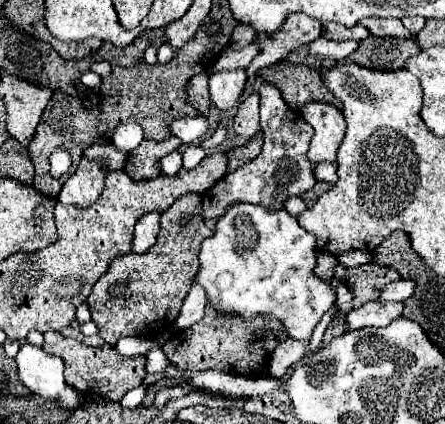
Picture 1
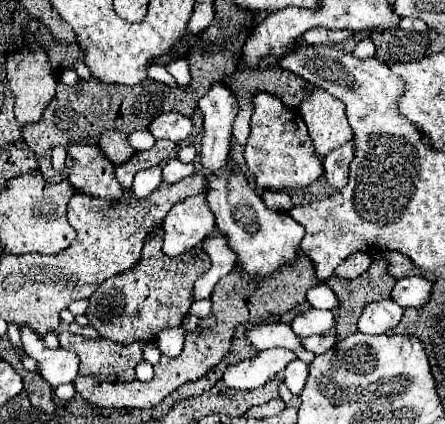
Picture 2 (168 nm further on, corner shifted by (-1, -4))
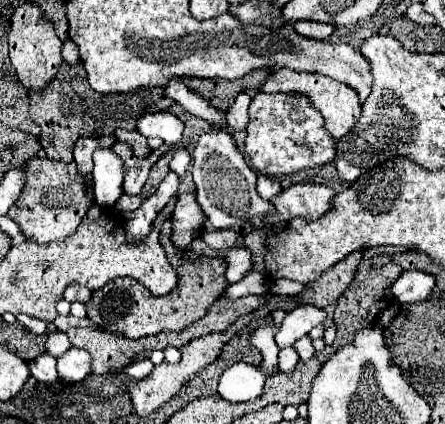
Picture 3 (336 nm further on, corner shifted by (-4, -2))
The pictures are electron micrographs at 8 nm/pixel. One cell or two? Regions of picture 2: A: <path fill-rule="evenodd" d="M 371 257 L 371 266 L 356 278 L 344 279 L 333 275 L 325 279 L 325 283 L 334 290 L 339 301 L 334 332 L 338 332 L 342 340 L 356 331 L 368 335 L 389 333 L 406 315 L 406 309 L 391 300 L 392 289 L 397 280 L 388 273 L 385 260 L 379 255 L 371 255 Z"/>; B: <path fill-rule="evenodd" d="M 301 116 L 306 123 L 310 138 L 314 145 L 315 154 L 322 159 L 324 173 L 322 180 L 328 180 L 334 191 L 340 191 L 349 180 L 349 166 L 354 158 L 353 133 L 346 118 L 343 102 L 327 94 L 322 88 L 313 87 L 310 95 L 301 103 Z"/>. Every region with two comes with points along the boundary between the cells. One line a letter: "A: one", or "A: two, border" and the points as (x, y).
A: two, border (390, 298), (370, 301), (361, 310), (361, 314), (357, 319), (356, 326), (358, 330)
B: two, border (351, 141), (333, 149), (323, 159)

